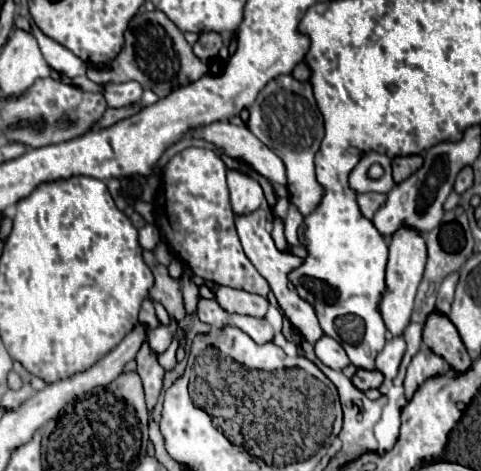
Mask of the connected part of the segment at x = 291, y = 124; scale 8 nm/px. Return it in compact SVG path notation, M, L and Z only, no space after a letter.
M279 75L271 79L251 105L247 127L259 141L269 145L269 149L273 149L285 163L291 203L295 203L303 215L313 213L323 197L323 187L315 177L313 159L323 141L325 125L323 115L313 97L311 83L301 83L293 75Z

